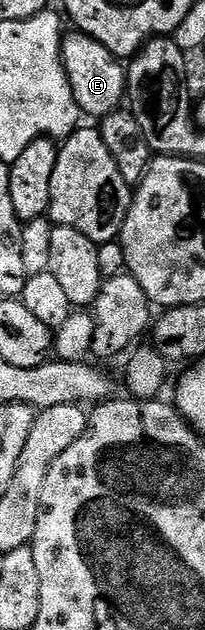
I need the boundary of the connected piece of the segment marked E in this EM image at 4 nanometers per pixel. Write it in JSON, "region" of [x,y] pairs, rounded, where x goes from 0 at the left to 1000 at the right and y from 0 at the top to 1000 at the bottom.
{"region":[[[390,49],[322,51],[307,59],[307,95],[366,163],[420,187],[488,189],[595,171],[620,154],[620,110],[502,68]]]}

